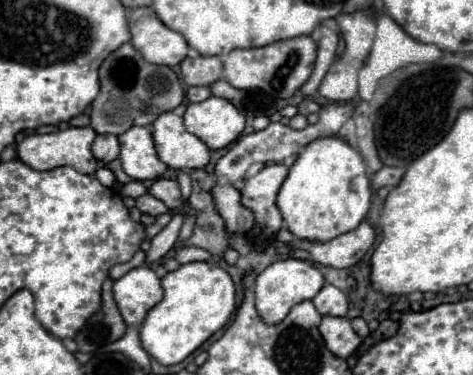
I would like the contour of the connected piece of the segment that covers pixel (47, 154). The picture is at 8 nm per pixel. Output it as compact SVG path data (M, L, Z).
M68 127L64 131L54 131L54 133L44 133L44 135L28 135L17 144L17 157L34 171L48 171L54 167L70 165L80 173L94 175L98 169L98 161L90 149L94 137L96 133L92 131L92 127Z

